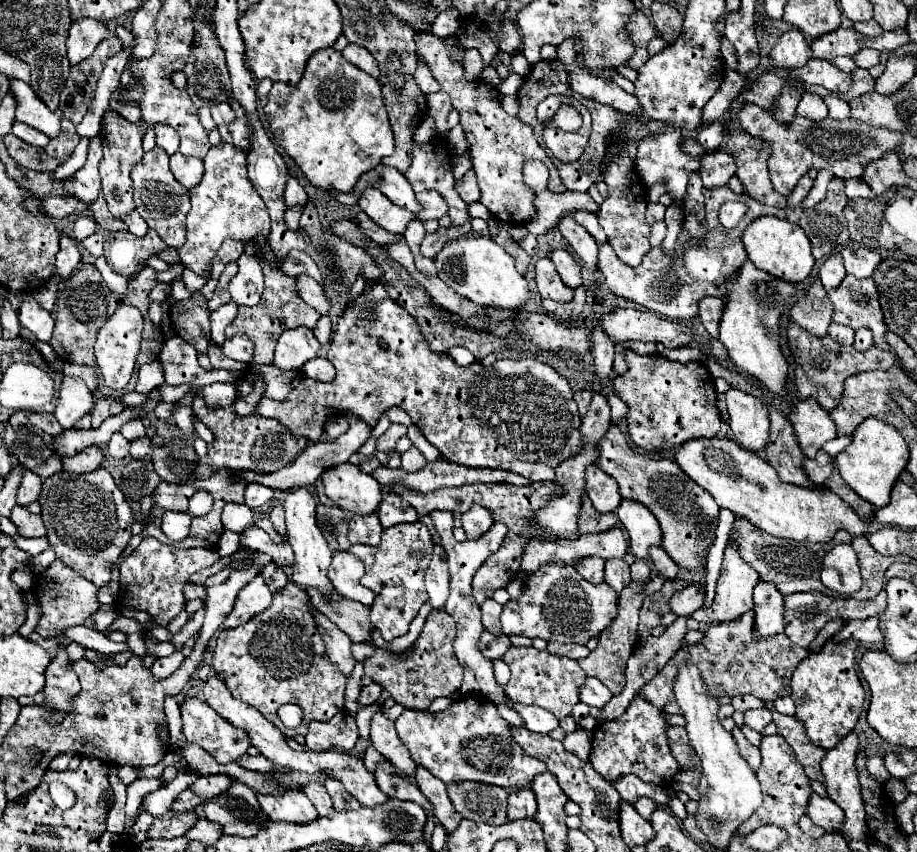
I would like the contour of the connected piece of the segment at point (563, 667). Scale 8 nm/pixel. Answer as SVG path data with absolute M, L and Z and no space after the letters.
M510 647L508 653L502 657L512 671L512 677L506 685L506 695L512 701L524 705L538 705L552 711L558 719L570 715L572 707L580 701L578 689L582 687L584 671L578 667L576 661L566 657L554 657L548 651L538 651L534 647Z

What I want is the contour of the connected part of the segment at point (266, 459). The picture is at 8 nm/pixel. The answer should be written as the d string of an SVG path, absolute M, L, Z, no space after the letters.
M196 397L192 409L194 415L216 435L216 441L208 447L208 455L202 457L196 465L198 479L210 479L218 469L230 469L230 471L248 469L256 473L272 473L292 463L298 457L298 453L308 445L308 439L292 437L290 431L274 419L260 417L258 413L252 413L248 417L238 417L234 413L234 405L210 411L204 405L204 401Z

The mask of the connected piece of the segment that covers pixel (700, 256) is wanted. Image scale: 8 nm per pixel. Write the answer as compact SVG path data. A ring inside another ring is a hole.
M722 185L718 189L704 189L704 197L706 197L704 225L698 221L690 221L690 215L684 219L686 223L682 225L682 233L680 233L678 243L676 243L674 259L664 257L662 247L656 247L656 249L650 249L646 253L646 257L642 259L642 265L630 269L630 265L622 265L622 261L618 261L614 249L610 249L608 243L598 245L598 249L600 249L598 269L602 271L608 289L612 293L626 297L638 305L644 305L646 309L656 311L672 321L694 317L698 313L698 301L702 297L708 297L708 295L724 297L726 295L724 281L728 279L728 275L734 275L740 269L740 265L748 259L746 249L742 247L744 229L754 219L758 219L762 215L784 217L784 209L762 205L760 201L754 201L746 193L734 193L730 189L730 185ZM726 199L740 199L748 205L748 213L742 217L738 227L734 227L730 231L724 229L718 221L718 209ZM686 241L692 241L692 245L684 245Z

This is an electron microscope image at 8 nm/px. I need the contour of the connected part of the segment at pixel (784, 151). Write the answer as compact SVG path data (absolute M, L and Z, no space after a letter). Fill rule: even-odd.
M744 103L738 111L738 127L760 139L768 145L770 157L768 157L768 169L770 169L770 181L778 193L788 197L792 189L796 187L798 179L802 179L810 169L830 169L836 177L842 179L856 179L862 175L866 165L872 159L882 157L886 151L892 151L900 145L900 135L870 127L866 123L858 123L854 119L836 121L836 119L824 119L820 123L810 121L806 117L796 115L792 123L778 123L774 115L756 103Z

